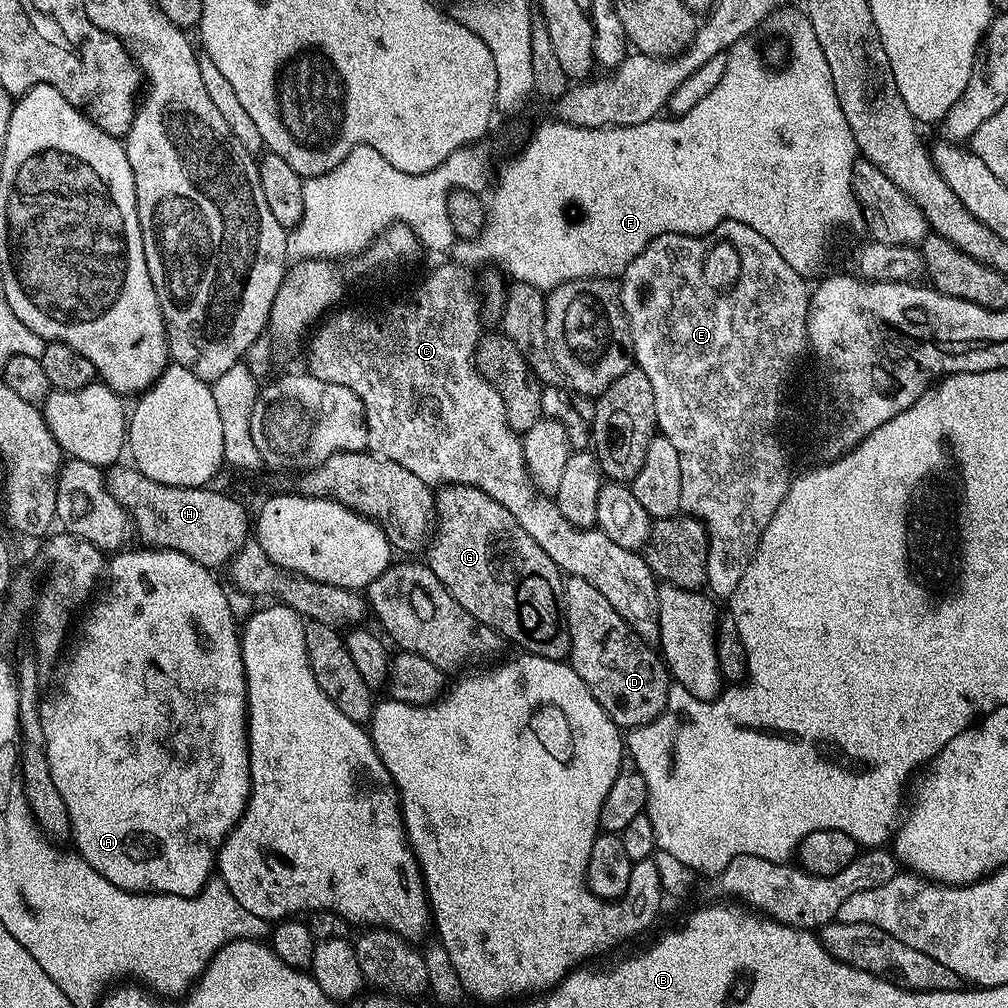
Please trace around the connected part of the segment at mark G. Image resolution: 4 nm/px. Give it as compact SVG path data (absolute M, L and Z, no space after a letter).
M445 484L435 493L434 499L436 515L434 531L426 548L426 563L434 578L446 586L450 598L454 598L454 602L458 602L458 606L483 627L492 628L505 641L521 644L525 653L564 660L572 651L568 620L564 616L565 577L550 554L546 554L546 550L518 526L514 514L510 514L506 506L494 502L494 498L474 486Z

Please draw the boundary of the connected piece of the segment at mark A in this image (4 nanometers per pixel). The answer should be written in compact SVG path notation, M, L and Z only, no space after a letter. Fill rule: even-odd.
M140 546L137 552L128 551L121 550L107 561L104 589L102 584L87 605L84 621L76 632L76 641L72 649L71 644L67 649L68 660L61 659L55 665L56 685L49 696L47 693L46 702L40 705L42 734L46 734L46 758L50 762L50 778L54 778L58 794L62 794L72 823L71 843L76 843L75 851L91 868L127 892L197 896L213 875L220 845L232 833L232 827L240 821L244 807L248 805L248 683L244 677L240 638L237 629L204 628L204 615L223 617L226 608L220 602L204 605L204 588L196 584L198 566L186 558L186 554L147 546Z

